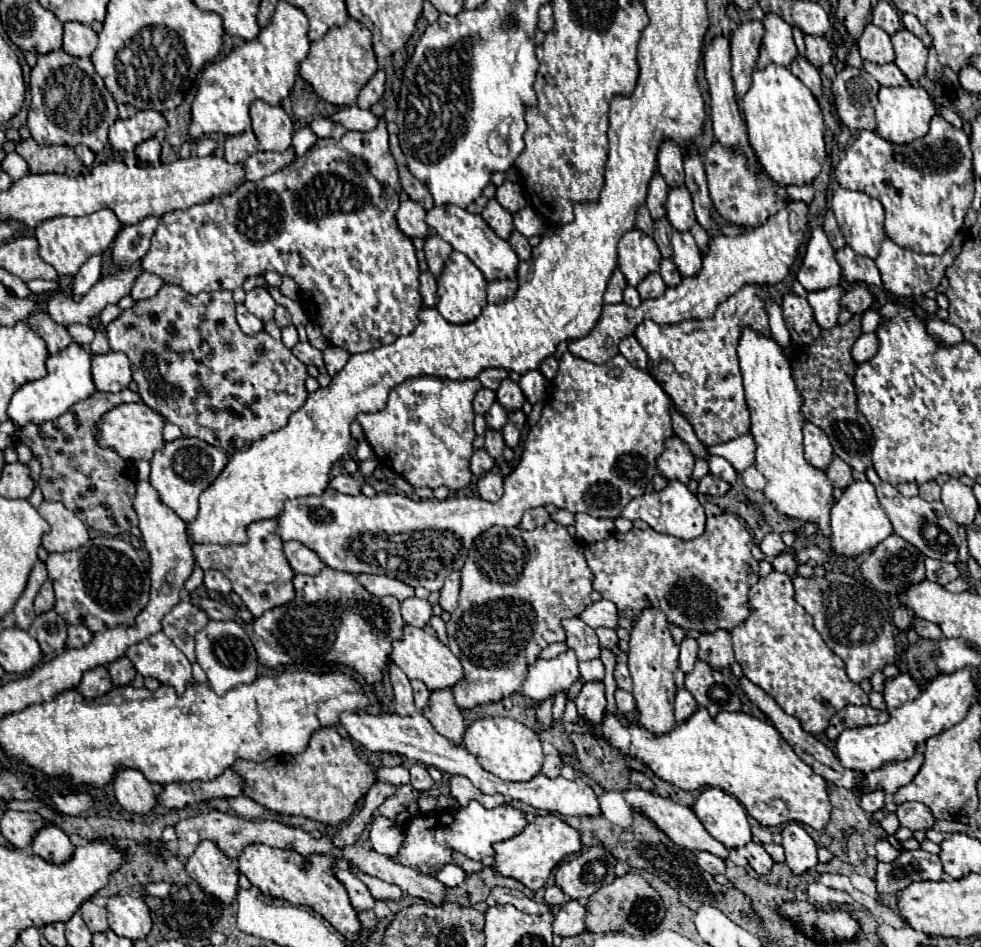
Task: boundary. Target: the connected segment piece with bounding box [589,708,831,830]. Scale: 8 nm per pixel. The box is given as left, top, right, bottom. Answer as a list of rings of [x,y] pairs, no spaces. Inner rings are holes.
[[[699,708],[687,722],[677,724],[669,734],[655,736],[637,724],[637,718],[631,720],[631,726],[625,728],[617,716],[605,714],[601,724],[589,724],[591,730],[597,730],[597,736],[605,738],[611,746],[619,748],[623,754],[645,762],[661,780],[671,782],[683,790],[701,790],[705,786],[721,788],[727,794],[735,796],[747,810],[751,818],[755,818],[763,826],[781,826],[787,822],[807,824],[815,830],[823,830],[831,816],[831,802],[827,794],[827,782],[823,776],[815,774],[811,766],[807,766],[793,748],[779,736],[775,726],[769,722],[761,722],[755,716],[745,712],[721,712],[717,718],[711,718],[707,710]]]

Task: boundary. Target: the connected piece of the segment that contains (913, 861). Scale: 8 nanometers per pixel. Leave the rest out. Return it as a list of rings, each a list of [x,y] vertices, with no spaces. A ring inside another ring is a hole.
[[[925,850],[901,852],[891,864],[879,862],[875,872],[875,886],[879,902],[895,910],[895,896],[911,882],[919,880],[941,880],[943,866],[939,856]]]

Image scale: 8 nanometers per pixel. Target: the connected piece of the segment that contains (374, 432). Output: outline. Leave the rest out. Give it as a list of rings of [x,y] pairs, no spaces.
[[[409,378],[389,392],[387,408],[375,414],[359,414],[365,438],[375,450],[381,464],[403,476],[415,488],[447,486],[457,492],[471,480],[469,458],[473,454],[473,398],[481,382],[443,380],[443,378]]]

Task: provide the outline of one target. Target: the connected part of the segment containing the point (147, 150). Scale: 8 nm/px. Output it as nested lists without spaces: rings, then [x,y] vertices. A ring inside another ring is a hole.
[[[149,138],[136,147],[135,153],[140,162],[157,166],[160,164],[161,144],[155,138]]]

